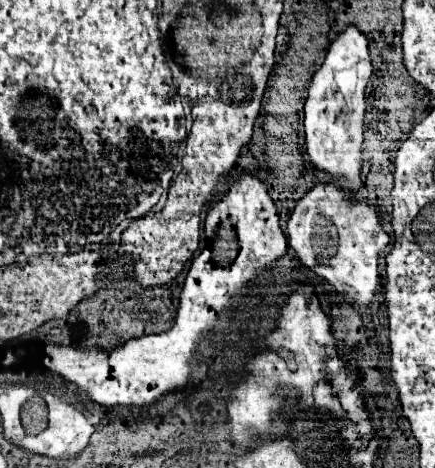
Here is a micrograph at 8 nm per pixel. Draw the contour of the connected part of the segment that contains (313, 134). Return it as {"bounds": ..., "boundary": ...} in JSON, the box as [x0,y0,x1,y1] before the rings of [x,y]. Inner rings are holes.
{"bounds":[305,25,371,193],"boundary":[[[353,25],[337,35],[331,43],[323,65],[313,75],[309,95],[305,101],[305,135],[307,153],[313,165],[355,193],[361,183],[361,149],[363,149],[363,115],[365,115],[365,87],[371,75],[371,55],[367,37]]]}

